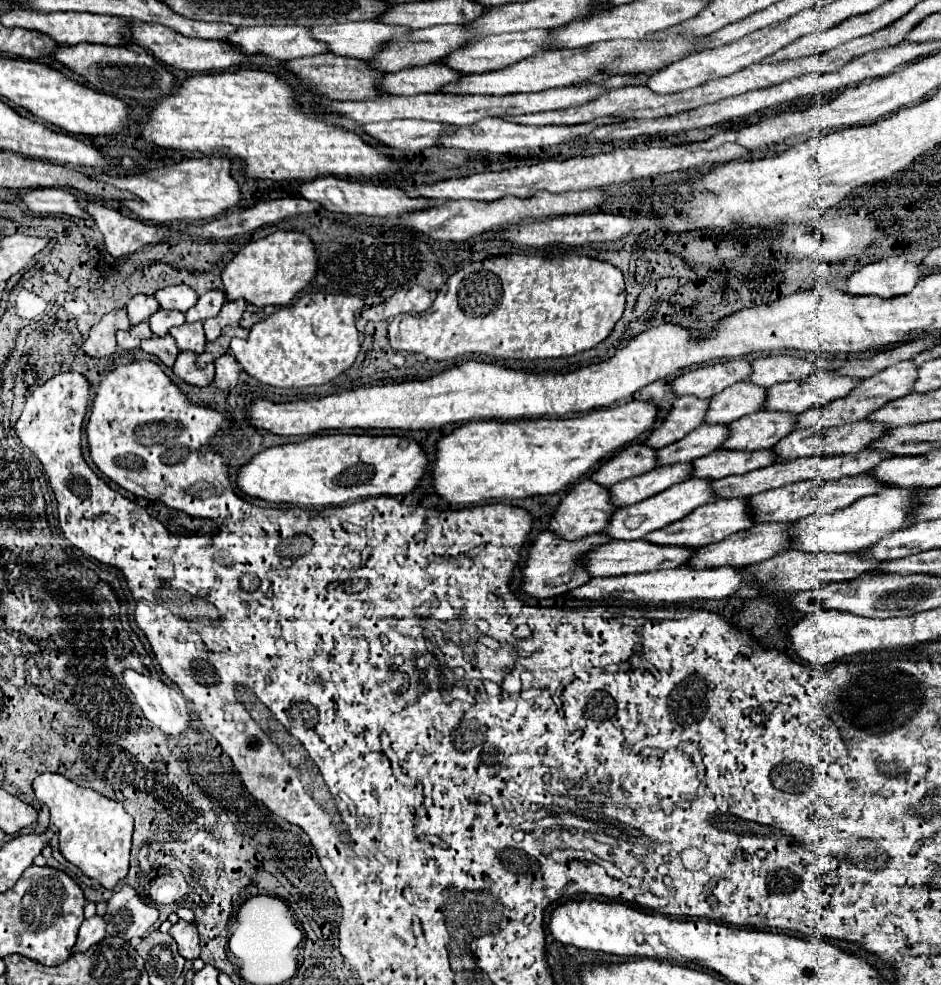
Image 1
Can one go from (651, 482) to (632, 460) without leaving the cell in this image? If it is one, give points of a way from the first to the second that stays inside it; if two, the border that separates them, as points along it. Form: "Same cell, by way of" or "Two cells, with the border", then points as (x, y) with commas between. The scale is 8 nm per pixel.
Two cells, with the border (610, 488), (612, 485), (620, 483), (620, 481), (645, 475), (648, 471), (659, 467), (659, 465)

